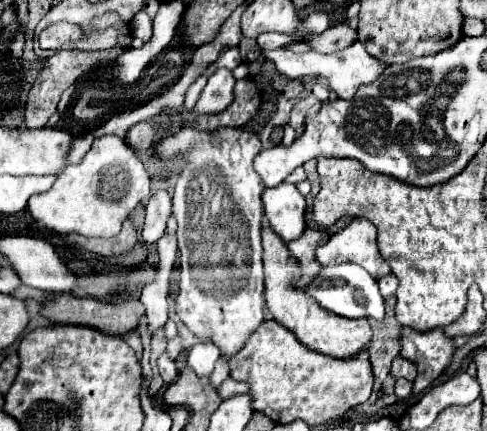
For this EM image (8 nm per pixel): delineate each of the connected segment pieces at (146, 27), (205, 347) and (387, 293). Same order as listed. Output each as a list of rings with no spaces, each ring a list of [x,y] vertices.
[[[140,11],[134,19],[132,19],[132,35],[134,37],[140,37],[142,41],[148,41],[150,35],[152,35],[152,19]]]
[[[198,343],[188,351],[188,365],[200,375],[208,377],[214,371],[214,363],[218,361],[220,351],[214,343]]]
[[[386,275],[386,277],[382,277],[378,283],[380,283],[380,293],[382,293],[382,297],[392,297],[392,295],[396,293],[398,279],[396,279],[394,275]]]

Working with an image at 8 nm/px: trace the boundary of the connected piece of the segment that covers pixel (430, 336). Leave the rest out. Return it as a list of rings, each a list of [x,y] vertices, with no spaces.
[[[410,327],[402,329],[402,353],[400,355],[418,367],[418,377],[414,379],[414,387],[412,387],[414,395],[422,393],[444,371],[444,367],[452,359],[452,353],[454,353],[454,341],[448,339],[442,329],[432,329],[432,331],[424,331],[424,333],[414,331]]]

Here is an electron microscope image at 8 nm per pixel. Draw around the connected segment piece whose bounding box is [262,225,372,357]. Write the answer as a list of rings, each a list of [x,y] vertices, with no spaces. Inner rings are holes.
[[[268,225],[262,227],[262,243],[264,243],[264,275],[266,275],[264,297],[268,311],[274,315],[274,319],[280,321],[290,331],[294,331],[294,335],[306,347],[332,357],[350,357],[354,353],[360,353],[362,349],[368,349],[368,341],[372,335],[368,321],[338,317],[336,313],[326,313],[326,309],[322,309],[320,305],[314,305],[314,301],[306,297],[304,289],[294,287],[294,281],[298,281],[298,261],[290,257],[286,243]]]

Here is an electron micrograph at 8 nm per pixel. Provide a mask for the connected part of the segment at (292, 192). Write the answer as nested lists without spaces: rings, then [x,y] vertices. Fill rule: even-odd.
[[[280,183],[278,187],[264,189],[262,193],[264,213],[270,227],[288,243],[306,231],[306,199],[290,183]]]

